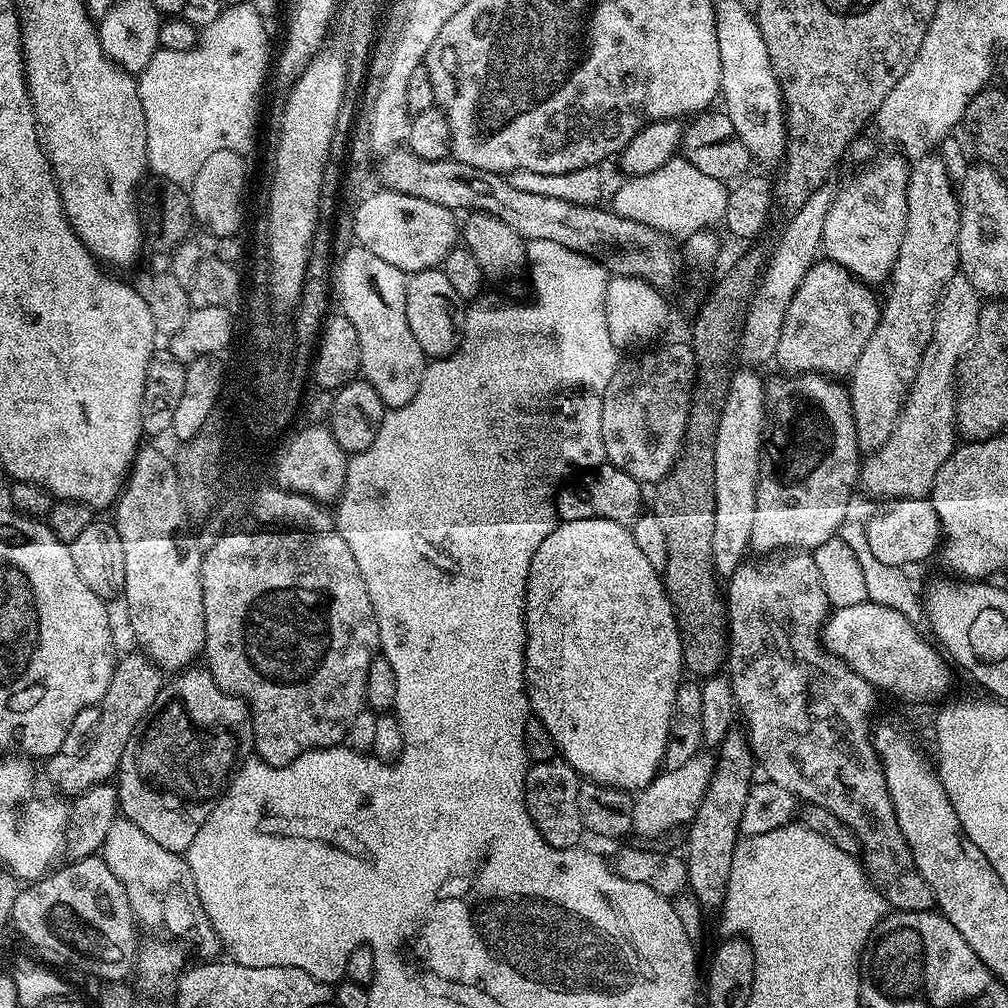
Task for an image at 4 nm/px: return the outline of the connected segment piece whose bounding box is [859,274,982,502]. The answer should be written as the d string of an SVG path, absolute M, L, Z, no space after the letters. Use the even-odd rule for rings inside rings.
M962 274L953 276L944 288L936 308L930 342L918 366L908 399L896 420L890 438L863 461L859 483L880 502L918 500L932 491L938 470L952 456L958 444L956 426L956 368L976 337L982 296Z

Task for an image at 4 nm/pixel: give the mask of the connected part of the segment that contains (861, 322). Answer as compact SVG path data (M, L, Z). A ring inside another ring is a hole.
M827 258L808 268L787 307L775 363L789 375L849 375L880 321L882 306L871 287Z

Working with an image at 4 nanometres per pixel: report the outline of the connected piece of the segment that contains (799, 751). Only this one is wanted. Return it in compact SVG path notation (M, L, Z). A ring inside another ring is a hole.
M792 550L765 560L768 560L765 564L740 564L727 581L728 592L726 588L729 638L726 668L739 715L748 723L746 735L752 755L759 767L760 764L764 767L769 781L779 782L797 798L810 798L811 803L821 804L854 830L860 843L862 867L893 909L929 911L936 903L936 895L916 868L906 838L902 838L882 761L876 754L874 724L868 721L877 693L846 661L824 651L822 633L830 605L815 555Z

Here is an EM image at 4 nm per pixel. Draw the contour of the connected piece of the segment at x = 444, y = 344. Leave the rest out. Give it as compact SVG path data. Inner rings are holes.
M439 267L413 272L407 281L406 322L410 322L410 334L414 334L418 346L422 346L425 357L451 356L460 346L462 328L458 317L462 312L462 299Z

